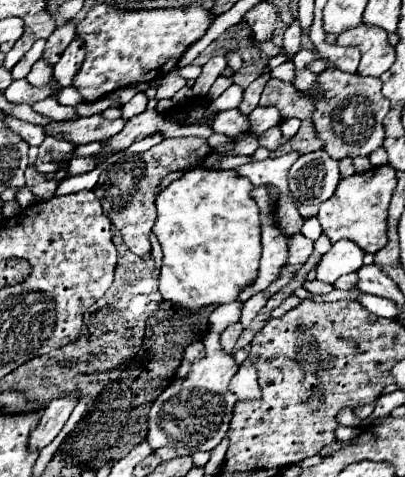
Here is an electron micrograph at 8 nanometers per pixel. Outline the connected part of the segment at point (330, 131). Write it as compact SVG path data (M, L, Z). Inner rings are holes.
M336 67L326 69L318 75L318 89L322 93L320 99L316 99L316 111L312 115L312 121L316 125L316 135L324 141L324 149L332 159L342 159L342 157L358 157L358 155L370 155L376 151L382 141L384 141L384 129L382 129L382 119L388 113L388 99L380 93L380 79L376 77L362 77L358 73L344 73Z

